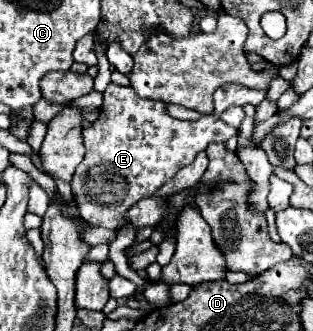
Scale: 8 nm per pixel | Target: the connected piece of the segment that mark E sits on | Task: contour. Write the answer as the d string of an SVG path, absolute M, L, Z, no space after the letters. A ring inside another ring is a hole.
M109 83L103 93L99 119L83 129L85 159L75 169L71 201L85 223L117 229L123 225L123 215L129 207L153 195L165 179L171 179L179 169L193 163L207 143L227 141L235 133L237 129L223 123L217 115L203 115L193 123L177 121L167 113L165 103L141 99L131 87Z

